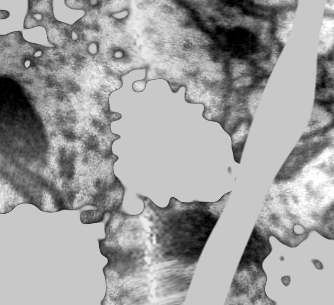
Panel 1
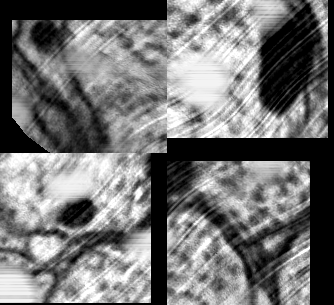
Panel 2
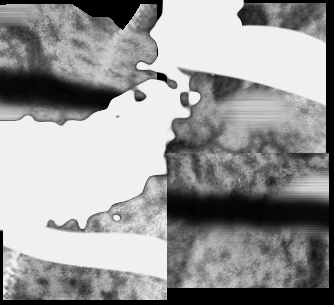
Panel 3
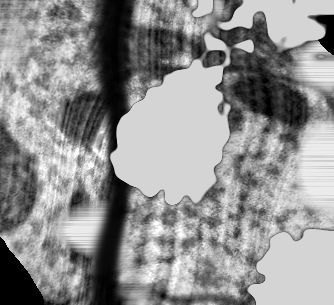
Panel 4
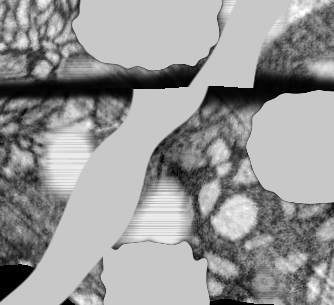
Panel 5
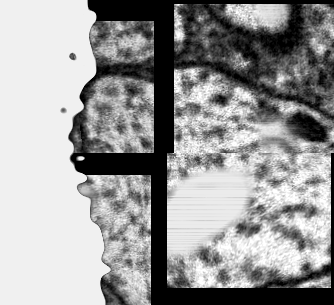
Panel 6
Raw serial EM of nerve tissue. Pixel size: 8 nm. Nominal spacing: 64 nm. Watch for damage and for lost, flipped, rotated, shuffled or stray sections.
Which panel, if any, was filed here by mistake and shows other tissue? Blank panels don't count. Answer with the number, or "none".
5

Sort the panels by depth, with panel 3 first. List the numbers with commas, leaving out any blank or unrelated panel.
3, 2, 1, 4, 6

